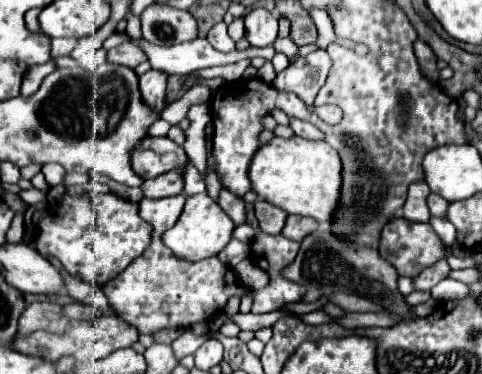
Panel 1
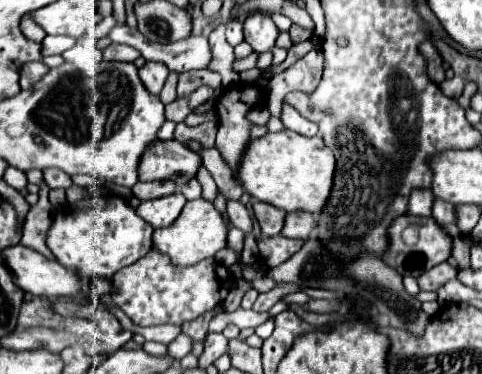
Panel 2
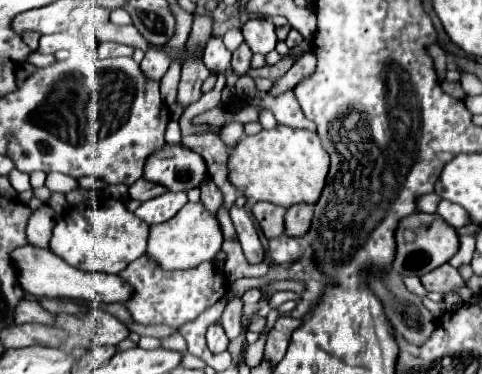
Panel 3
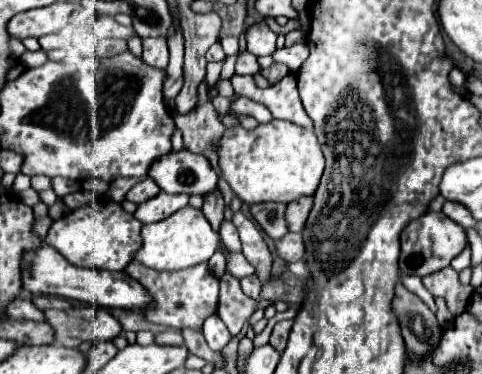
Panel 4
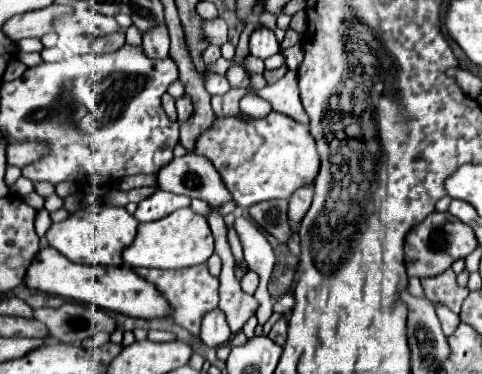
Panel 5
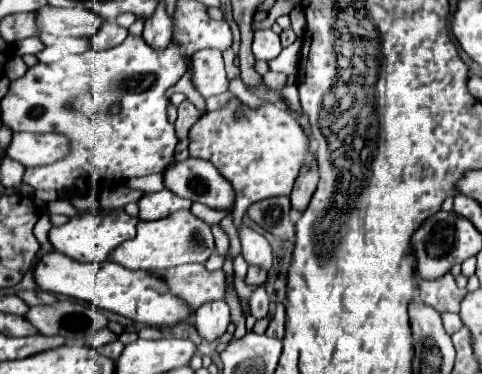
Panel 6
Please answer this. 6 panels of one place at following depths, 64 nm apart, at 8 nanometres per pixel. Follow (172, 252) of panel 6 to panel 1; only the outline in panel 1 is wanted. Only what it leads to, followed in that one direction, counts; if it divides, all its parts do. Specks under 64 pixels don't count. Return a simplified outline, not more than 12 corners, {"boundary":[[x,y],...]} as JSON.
{"boundary":[[204,192],[186,198],[162,240],[176,256],[216,256],[232,218]]}

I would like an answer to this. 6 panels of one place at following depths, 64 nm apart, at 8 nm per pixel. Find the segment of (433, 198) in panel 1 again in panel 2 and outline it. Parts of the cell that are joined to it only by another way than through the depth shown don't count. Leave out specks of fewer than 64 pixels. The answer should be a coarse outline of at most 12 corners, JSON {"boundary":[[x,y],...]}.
{"boundary":[[434,198],[432,218],[440,224],[454,224],[454,204]]}

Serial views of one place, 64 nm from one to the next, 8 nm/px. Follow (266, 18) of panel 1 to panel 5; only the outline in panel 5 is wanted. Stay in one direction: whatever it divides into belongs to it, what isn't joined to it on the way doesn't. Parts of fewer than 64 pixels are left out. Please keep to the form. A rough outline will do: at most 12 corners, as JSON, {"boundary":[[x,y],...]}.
{"boundary":[[262,28],[250,36],[250,54],[264,60],[278,54],[280,44],[272,30]]}

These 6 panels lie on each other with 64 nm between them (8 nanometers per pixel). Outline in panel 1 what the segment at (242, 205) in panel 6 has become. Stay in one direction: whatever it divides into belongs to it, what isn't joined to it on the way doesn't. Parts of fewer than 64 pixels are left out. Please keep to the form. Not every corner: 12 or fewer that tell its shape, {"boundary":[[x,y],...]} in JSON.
{"boundary":[[274,138],[250,164],[258,198],[332,222],[342,162],[326,142]]}

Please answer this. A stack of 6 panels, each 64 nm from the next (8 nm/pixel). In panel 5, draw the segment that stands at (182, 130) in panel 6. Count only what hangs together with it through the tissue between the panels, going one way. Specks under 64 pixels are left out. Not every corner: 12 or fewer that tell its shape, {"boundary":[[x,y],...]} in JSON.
{"boundary":[[188,94],[176,100],[178,120],[188,120],[192,100]]}

